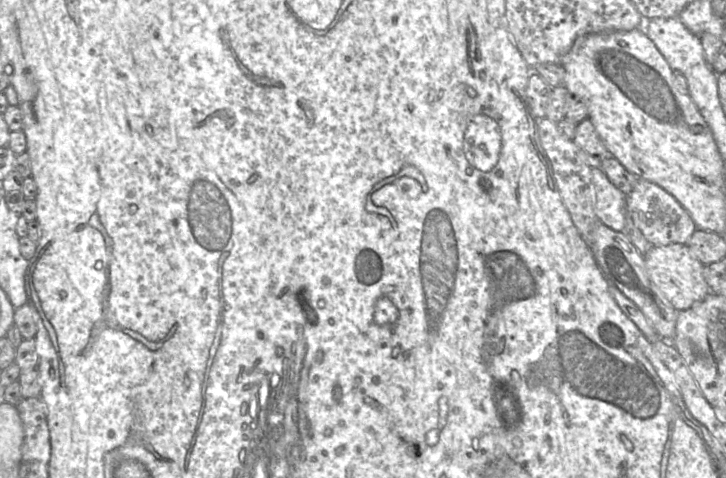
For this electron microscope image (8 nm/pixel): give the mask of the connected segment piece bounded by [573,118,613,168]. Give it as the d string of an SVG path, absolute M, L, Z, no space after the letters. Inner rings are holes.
M588 118L578 123L573 142L592 168L601 168L605 159L613 157L602 143L594 125Z

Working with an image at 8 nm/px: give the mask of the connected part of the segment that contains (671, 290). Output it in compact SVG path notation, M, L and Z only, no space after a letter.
M686 244L654 246L644 256L648 277L663 299L678 312L702 301L710 288L704 277L704 265L690 252Z

